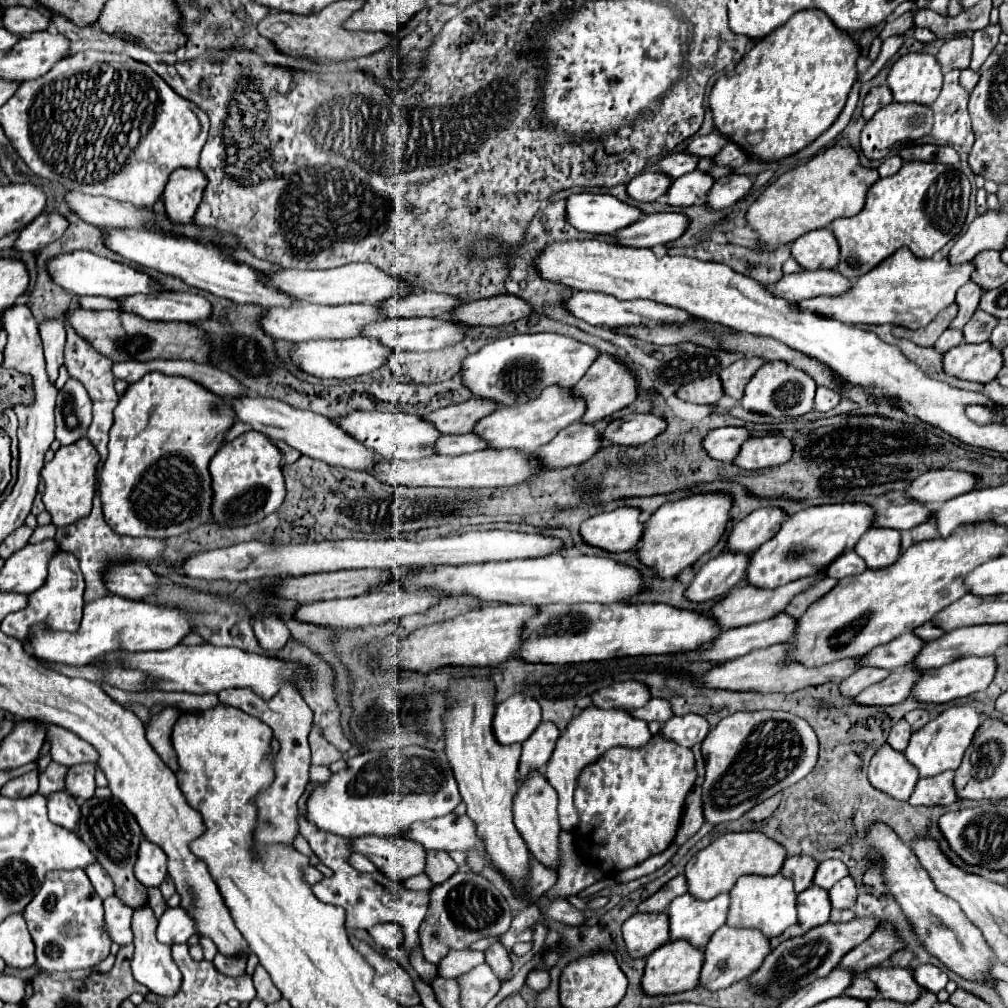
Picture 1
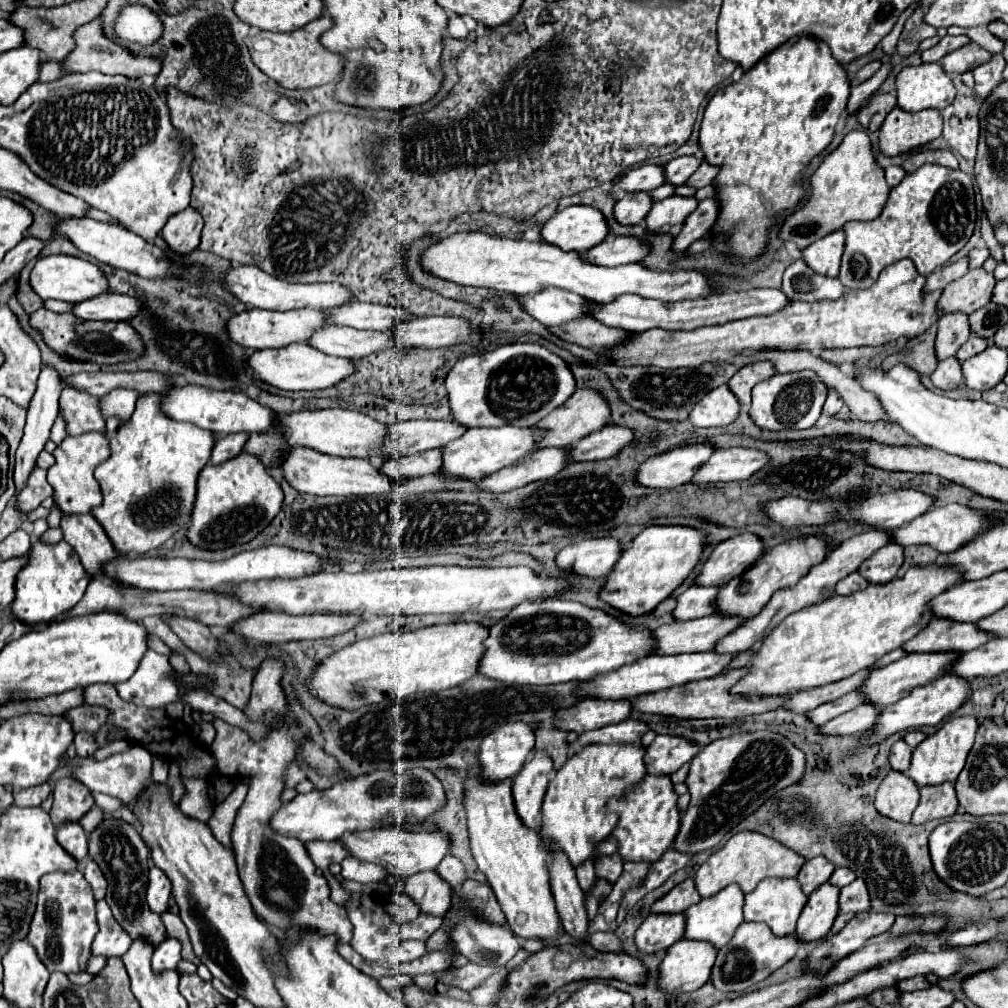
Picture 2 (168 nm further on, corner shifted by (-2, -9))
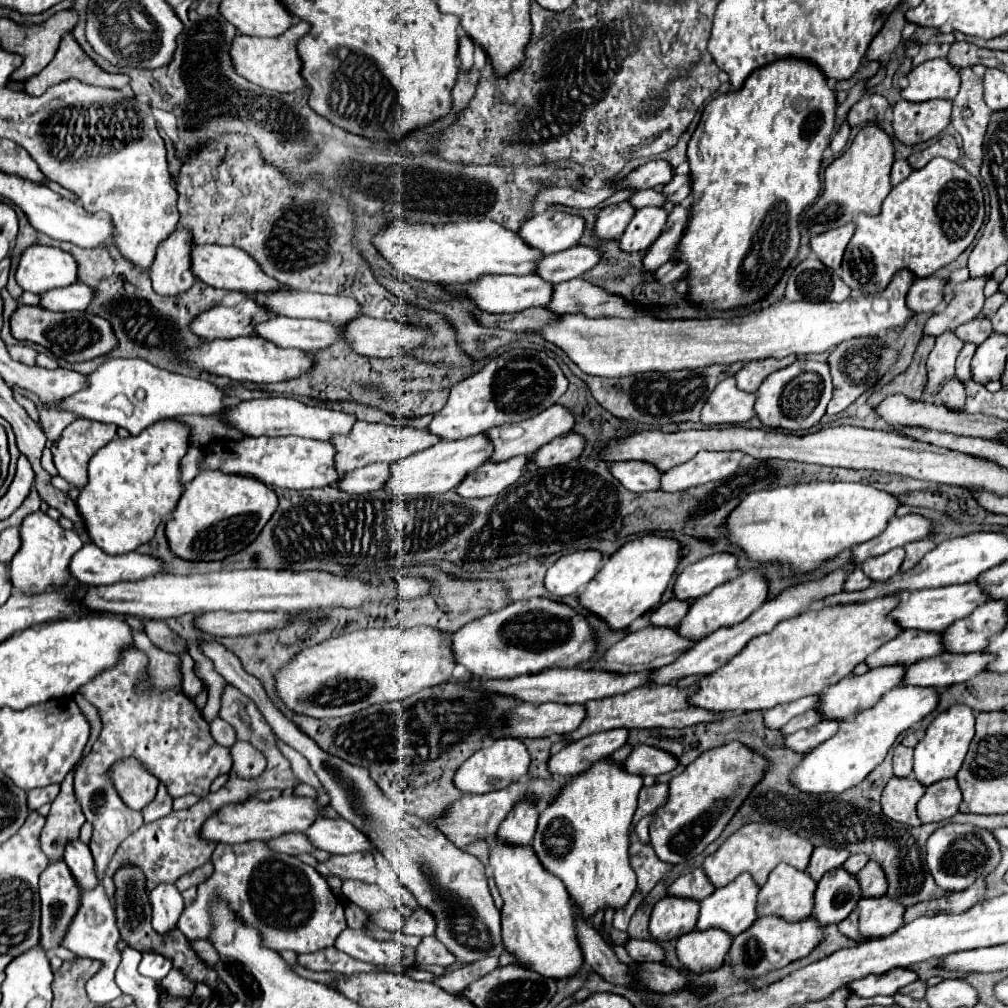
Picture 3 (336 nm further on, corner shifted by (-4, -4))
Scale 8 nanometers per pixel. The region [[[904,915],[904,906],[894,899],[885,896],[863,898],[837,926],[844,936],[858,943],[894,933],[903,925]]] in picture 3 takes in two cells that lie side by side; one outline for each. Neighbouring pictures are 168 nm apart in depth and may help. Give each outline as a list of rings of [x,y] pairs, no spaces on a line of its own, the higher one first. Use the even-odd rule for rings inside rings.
[[[885,896],[863,898],[857,911],[859,934],[867,939],[890,935],[904,923],[905,908],[902,903]]]
[[[857,908],[846,919],[837,923],[837,926],[841,933],[848,937],[848,939],[856,943],[867,941],[867,938],[859,934],[859,911],[857,911]]]

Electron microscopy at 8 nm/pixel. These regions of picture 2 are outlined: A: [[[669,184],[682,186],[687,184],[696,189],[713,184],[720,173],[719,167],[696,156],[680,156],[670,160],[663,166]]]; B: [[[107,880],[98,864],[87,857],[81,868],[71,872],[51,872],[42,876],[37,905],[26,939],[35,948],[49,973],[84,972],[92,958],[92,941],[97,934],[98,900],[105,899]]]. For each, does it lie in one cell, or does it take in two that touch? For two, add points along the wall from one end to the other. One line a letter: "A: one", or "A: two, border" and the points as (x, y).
A: two, border (705, 161), (687, 178), (685, 183)
B: two, border (81, 867), (82, 875), (91, 888), (93, 897), (97, 900)

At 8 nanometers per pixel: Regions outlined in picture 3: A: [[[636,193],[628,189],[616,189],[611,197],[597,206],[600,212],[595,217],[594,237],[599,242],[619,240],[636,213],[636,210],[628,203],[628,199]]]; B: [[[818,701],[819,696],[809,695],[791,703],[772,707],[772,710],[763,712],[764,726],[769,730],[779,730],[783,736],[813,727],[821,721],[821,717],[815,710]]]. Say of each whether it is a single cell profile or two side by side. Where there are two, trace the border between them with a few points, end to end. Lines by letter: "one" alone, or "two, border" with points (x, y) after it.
A: two, border (627, 200), (619, 201), (600, 209)
B: two, border (814, 709), (810, 708), (797, 714), (778, 729)

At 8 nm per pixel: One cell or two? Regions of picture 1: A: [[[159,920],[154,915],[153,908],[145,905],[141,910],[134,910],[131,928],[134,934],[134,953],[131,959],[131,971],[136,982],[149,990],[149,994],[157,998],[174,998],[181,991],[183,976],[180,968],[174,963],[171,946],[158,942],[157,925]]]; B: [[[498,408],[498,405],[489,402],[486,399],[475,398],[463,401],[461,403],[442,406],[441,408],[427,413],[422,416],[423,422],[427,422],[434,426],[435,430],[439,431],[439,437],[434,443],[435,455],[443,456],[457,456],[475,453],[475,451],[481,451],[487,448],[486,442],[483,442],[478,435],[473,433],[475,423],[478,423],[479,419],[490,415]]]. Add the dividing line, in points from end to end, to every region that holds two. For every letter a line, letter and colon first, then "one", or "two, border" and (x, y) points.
A: one
B: two, border (472, 432), (455, 433), (439, 434)

